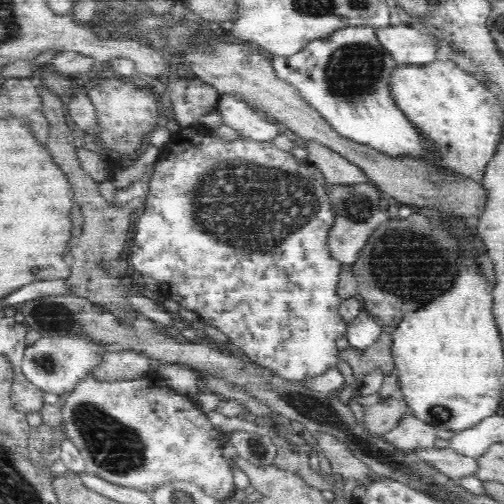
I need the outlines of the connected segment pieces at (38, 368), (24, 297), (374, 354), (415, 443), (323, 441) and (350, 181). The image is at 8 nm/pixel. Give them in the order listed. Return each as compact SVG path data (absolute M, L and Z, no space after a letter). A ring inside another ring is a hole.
M66 334L58 337L40 337L32 345L26 347L21 371L24 376L44 393L51 393L65 397L76 388L76 383L88 373L92 374L99 367L103 354L110 350L87 336L76 336Z
M66 279L41 280L31 282L30 284L26 284L26 286L22 286L22 288L18 288L18 290L12 292L10 296L6 296L2 302L4 302L6 306L10 306L10 304L20 306L23 302L34 298L58 294L70 295L70 292L72 292L72 287L66 283Z
M388 330L382 333L366 351L359 352L356 348L349 346L340 350L338 356L340 360L350 365L355 379L361 383L364 376L375 368L378 368L383 376L395 373L395 361L391 353L392 345L391 331Z
M409 413L398 422L393 430L382 435L381 438L395 446L396 449L414 456L416 450L434 446L437 431L436 427L426 425Z
M320 434L318 440L313 440L311 443L324 452L333 474L342 475L344 482L354 482L356 486L363 486L366 478L372 478L369 469L353 456L353 453L342 441L336 441L335 436Z
M295 138L297 146L306 148L309 157L306 159L324 176L328 184L336 186L354 186L354 184L369 183L368 175L362 168L350 162L340 153L325 147L318 141L308 141Z

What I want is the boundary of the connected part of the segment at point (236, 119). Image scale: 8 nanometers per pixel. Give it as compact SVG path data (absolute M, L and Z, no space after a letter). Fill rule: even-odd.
M221 94L217 102L223 124L233 128L240 138L256 142L273 141L280 134L264 115L233 94Z

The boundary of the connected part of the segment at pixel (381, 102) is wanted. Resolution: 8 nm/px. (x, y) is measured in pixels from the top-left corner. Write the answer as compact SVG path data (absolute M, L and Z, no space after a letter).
M375 27L336 30L331 37L317 38L300 53L290 57L272 56L271 65L276 76L292 85L342 137L388 157L423 160L435 150L392 99L390 76L396 62L376 38L376 32Z

